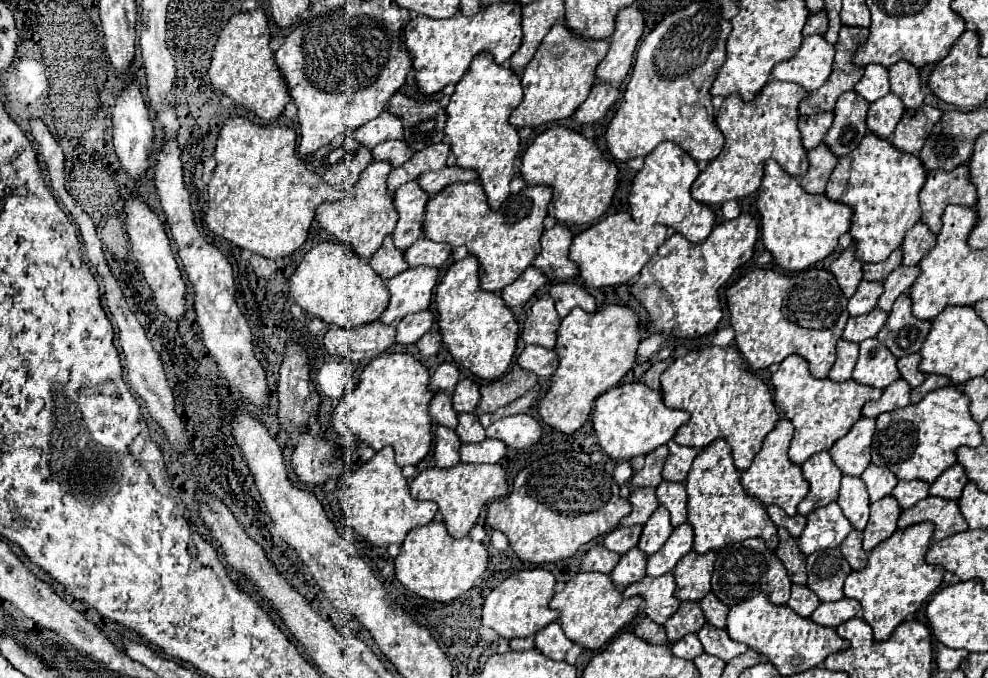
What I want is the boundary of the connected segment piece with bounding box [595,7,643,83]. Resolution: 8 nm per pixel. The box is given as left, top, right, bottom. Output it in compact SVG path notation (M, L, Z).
M635 7L621 9L615 17L615 33L609 37L609 51L607 51L605 59L599 63L599 67L595 71L595 79L603 81L603 83L621 83L631 69L633 53L637 49L641 35L643 35L643 15Z

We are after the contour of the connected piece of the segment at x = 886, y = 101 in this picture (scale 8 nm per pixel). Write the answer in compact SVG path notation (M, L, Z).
M887 93L885 97L881 97L869 105L867 129L881 139L889 139L893 135L897 123L901 121L903 113L905 113L905 109L901 109L901 99L897 99L897 95L893 95L893 93Z

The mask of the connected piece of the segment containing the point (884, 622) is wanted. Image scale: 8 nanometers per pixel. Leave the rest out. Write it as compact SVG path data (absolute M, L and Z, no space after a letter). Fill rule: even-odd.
M931 523L911 525L907 529L897 529L889 539L879 543L869 553L869 563L861 571L853 571L845 579L843 593L849 599L857 599L863 607L863 619L871 625L873 637L885 641L891 637L893 629L905 621L907 615L915 613L943 581L943 567L925 563L925 553L933 537Z

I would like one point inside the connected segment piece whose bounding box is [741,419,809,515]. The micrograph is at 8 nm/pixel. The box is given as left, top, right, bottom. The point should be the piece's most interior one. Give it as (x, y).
(772, 478)

